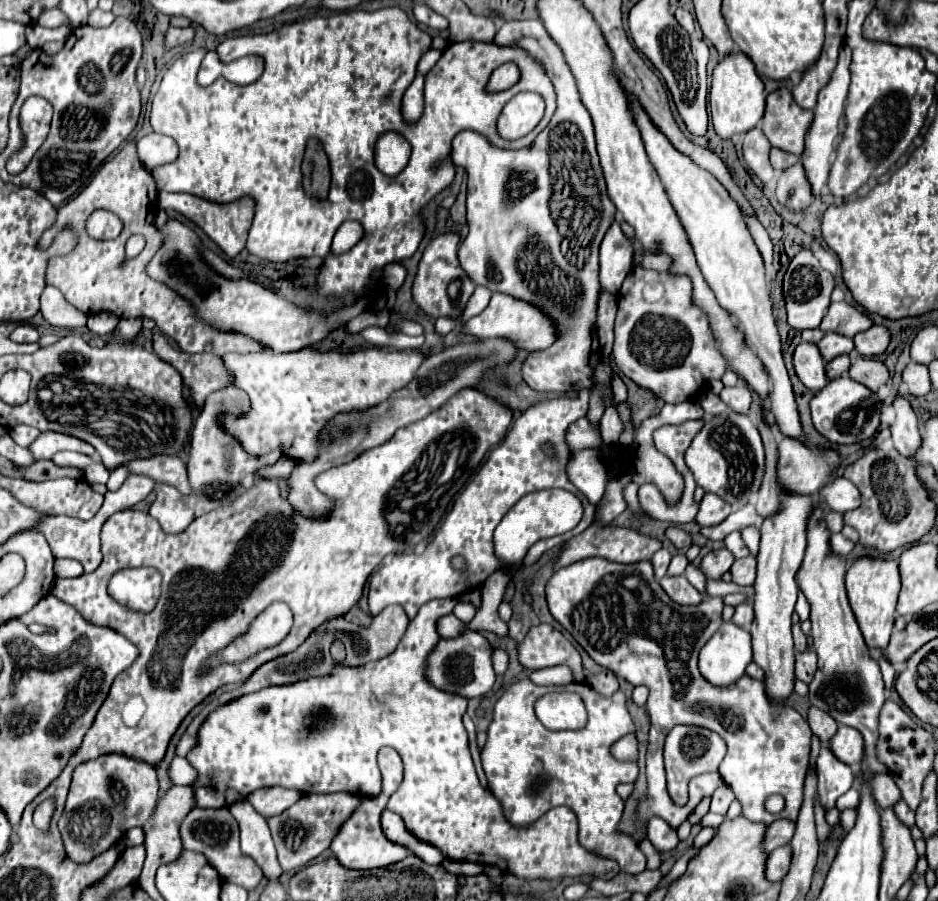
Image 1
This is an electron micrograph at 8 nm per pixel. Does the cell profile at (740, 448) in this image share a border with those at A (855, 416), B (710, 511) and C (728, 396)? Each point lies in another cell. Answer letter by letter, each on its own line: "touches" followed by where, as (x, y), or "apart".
A: apart
B: touches (721, 498)
C: touches (738, 412)

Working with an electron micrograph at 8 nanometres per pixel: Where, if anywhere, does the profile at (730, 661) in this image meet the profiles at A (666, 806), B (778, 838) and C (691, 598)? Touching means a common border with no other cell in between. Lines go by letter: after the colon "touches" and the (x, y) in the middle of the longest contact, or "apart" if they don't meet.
A: touches (701, 673)
B: apart
C: apart

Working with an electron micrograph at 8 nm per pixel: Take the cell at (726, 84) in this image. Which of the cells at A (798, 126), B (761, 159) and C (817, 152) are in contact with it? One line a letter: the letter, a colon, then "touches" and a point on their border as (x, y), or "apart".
A: touches (764, 109)
B: touches (749, 129)
C: apart

